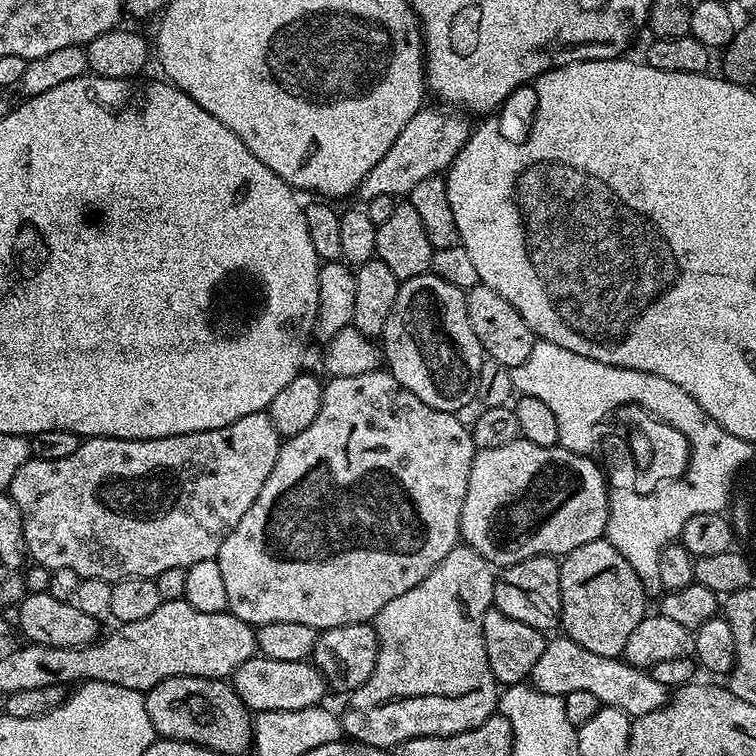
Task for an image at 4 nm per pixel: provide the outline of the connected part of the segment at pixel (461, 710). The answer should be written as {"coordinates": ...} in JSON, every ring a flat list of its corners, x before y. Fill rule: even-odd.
{"coordinates":[[457,546,450,550,450,554,446,554,446,558,442,558,440,565,430,575,422,578,422,582,418,582,418,586,406,590,406,594,398,594,398,598,390,598,390,602,386,602,386,606,382,606,382,610,378,610,374,621,376,637,380,643,378,662,374,666,374,674,370,674,368,681,347,697,348,709,342,712,342,732,345,737,375,748,392,750,396,745,406,742,410,738,453,736,459,732,470,730,474,726,482,726,482,722,491,718,498,708,498,685,490,670,490,662,486,658,486,642,482,634,482,622,486,618,489,608,494,604,492,595,496,578,497,573,494,571,493,565,489,564,486,558,482,558,482,554,478,554,473,548,467,546]]}

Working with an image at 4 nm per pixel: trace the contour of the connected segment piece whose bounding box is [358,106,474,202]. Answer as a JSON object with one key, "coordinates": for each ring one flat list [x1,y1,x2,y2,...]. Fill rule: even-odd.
{"coordinates":[[421,107,420,111,414,114,414,118,406,122,402,134,394,138,394,146,390,146,390,150,382,154,378,166,374,166,370,174,366,174,358,189,361,201,367,202,379,196,407,197,408,193,414,190,414,186,418,186,418,182,447,173,451,168,454,158,460,153,468,137,472,135,473,125,468,125,467,115,457,114,452,110,439,112,436,108,428,107]]}

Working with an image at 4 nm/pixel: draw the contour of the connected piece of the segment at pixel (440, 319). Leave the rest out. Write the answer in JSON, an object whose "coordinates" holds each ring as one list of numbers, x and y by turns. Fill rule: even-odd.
{"coordinates":[[415,276,401,283,398,298,394,298,394,306,384,323,382,360,387,371,398,378,398,382,402,382,410,394,418,394,426,406,434,406,434,410,443,412,454,413,466,402,477,398,478,374,486,359,484,347,478,342,478,334,474,334,474,326,470,326,470,318,466,318,464,294,465,289,450,286,450,282,437,276]]}

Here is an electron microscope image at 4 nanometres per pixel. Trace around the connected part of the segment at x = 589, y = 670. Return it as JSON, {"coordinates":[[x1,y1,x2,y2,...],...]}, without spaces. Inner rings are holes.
{"coordinates":[[563,634,557,636,557,640,549,639,545,643,542,658,534,662,530,684,539,692,565,696,574,690,587,690,600,700,601,705,622,710,630,718,650,714,668,703,670,690,657,682,651,671,636,668,623,658,594,654]]}

